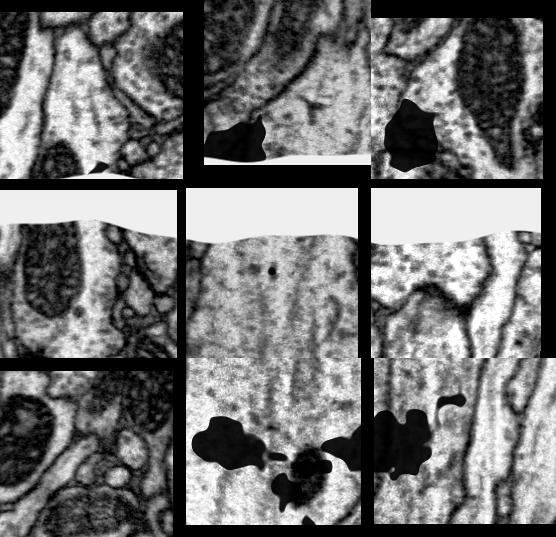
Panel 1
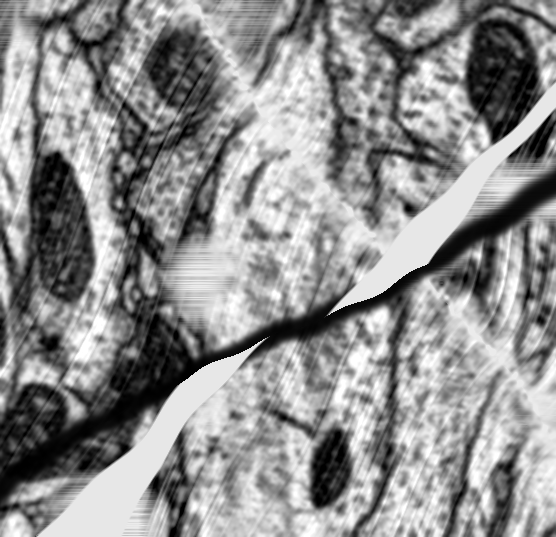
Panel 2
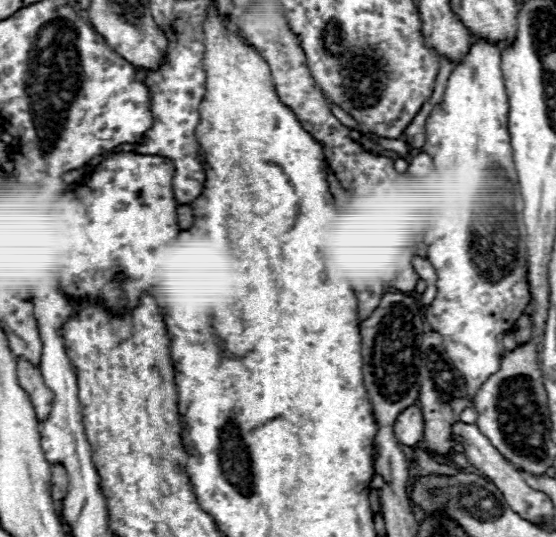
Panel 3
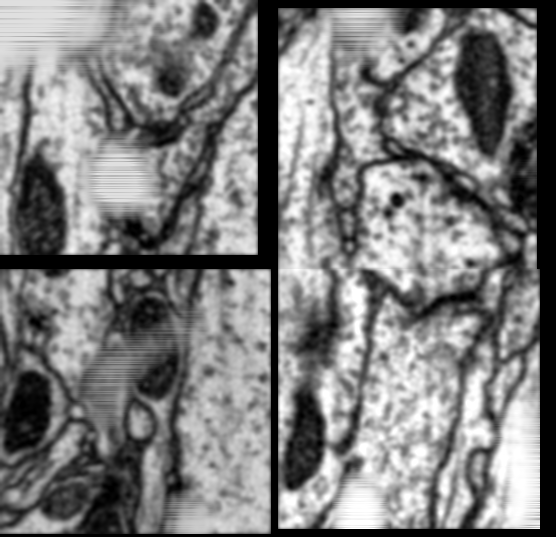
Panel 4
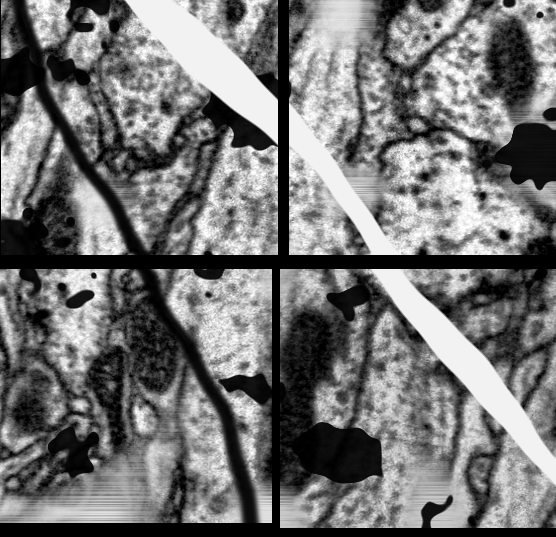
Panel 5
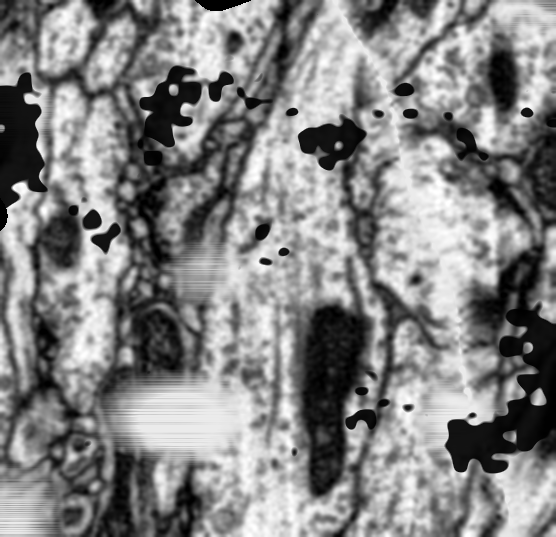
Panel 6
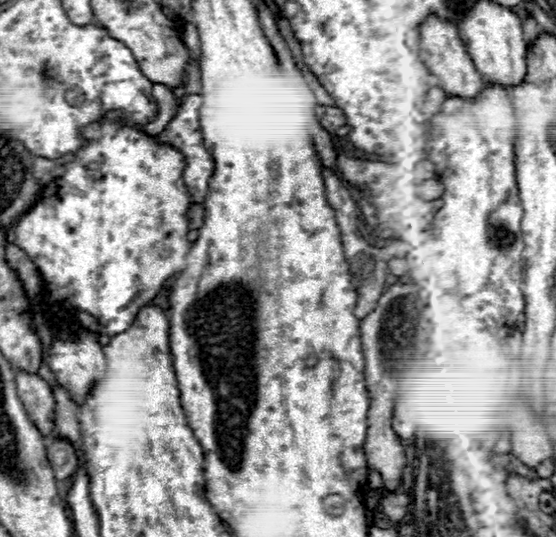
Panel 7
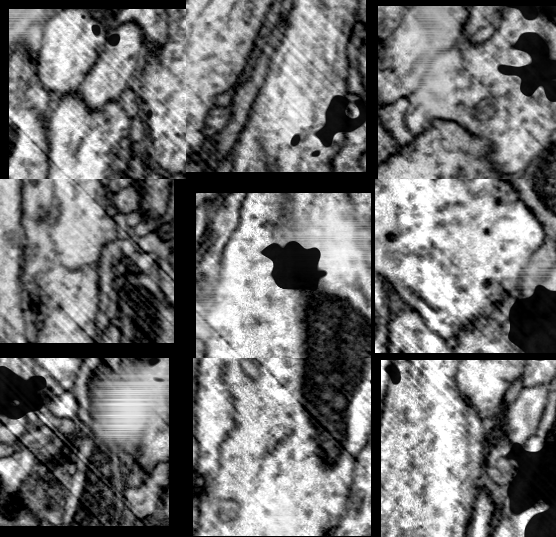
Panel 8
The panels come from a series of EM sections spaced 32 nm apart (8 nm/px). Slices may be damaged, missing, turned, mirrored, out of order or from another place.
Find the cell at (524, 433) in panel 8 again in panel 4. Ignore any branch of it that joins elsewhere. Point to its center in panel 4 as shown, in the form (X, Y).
(508, 373)

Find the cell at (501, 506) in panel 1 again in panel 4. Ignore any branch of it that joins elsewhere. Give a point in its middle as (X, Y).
(477, 473)

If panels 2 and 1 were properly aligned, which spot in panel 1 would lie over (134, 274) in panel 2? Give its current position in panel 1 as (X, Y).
(125, 297)

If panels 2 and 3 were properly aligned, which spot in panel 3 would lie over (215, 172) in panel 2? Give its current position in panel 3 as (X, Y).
(328, 178)

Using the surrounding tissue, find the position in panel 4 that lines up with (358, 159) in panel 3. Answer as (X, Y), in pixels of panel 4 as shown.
(176, 145)

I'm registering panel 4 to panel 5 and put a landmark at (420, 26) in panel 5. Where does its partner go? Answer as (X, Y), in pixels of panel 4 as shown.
(394, 47)

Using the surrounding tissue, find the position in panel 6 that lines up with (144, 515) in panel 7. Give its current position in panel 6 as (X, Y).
(413, 531)

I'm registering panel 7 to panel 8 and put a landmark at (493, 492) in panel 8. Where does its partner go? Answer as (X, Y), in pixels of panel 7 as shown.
(71, 484)

